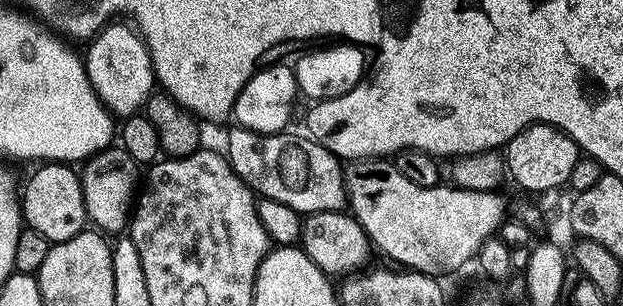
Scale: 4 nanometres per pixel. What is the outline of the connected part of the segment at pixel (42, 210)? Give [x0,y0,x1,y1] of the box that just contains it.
[20,162,88,244]

